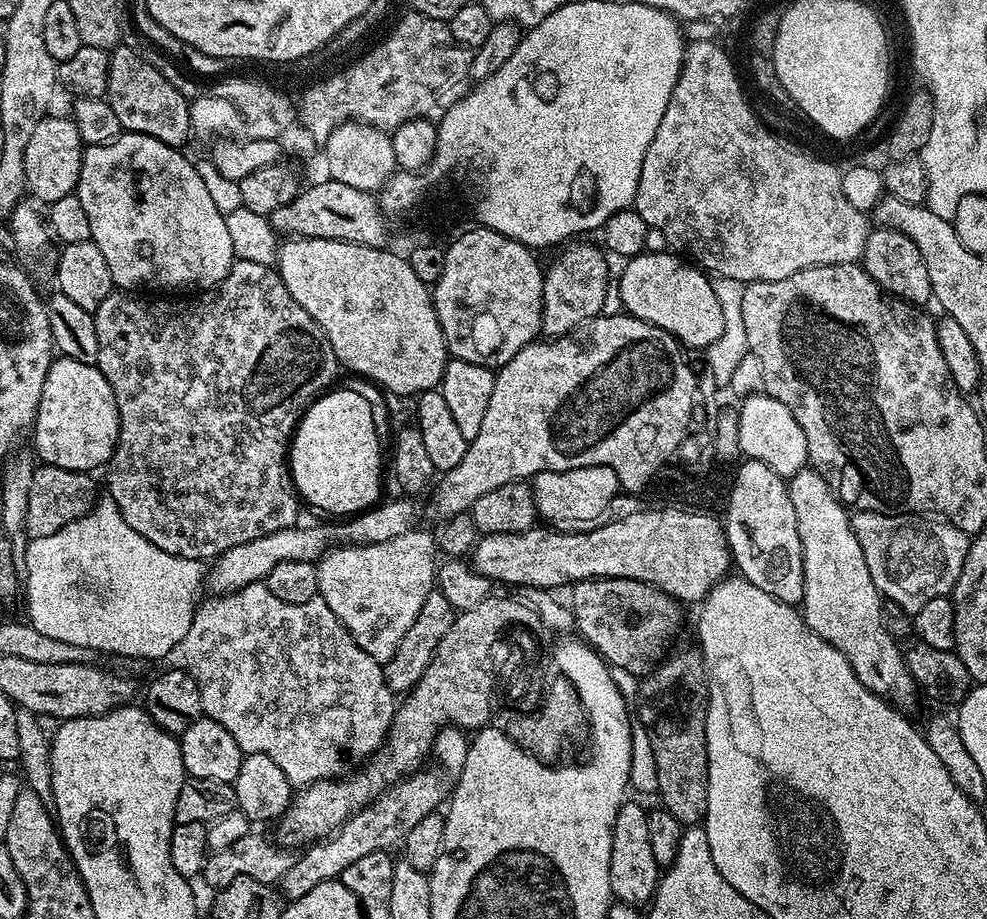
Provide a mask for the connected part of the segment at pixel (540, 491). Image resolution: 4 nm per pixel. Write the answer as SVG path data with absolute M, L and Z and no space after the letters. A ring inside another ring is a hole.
M582 466L561 472L540 472L531 477L530 487L541 521L552 526L584 526L601 519L599 516L615 498L620 483L610 466Z

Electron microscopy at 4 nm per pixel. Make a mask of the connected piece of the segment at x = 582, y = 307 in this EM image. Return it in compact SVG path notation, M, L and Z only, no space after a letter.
M580 242L561 247L560 257L549 268L547 265L544 272L540 326L543 335L548 338L570 334L605 311L604 299L608 296L608 264L604 261L605 253L592 244L576 243Z

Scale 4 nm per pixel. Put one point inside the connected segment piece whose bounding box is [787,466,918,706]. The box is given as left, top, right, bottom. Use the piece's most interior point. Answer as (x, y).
(841, 603)

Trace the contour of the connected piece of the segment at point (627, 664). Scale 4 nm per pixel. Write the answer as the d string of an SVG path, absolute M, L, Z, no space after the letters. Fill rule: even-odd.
M605 576L594 580L577 580L571 585L570 607L575 631L612 668L644 674L653 667L651 644L656 636L668 644L684 624L681 601L667 596L660 588L630 578Z

